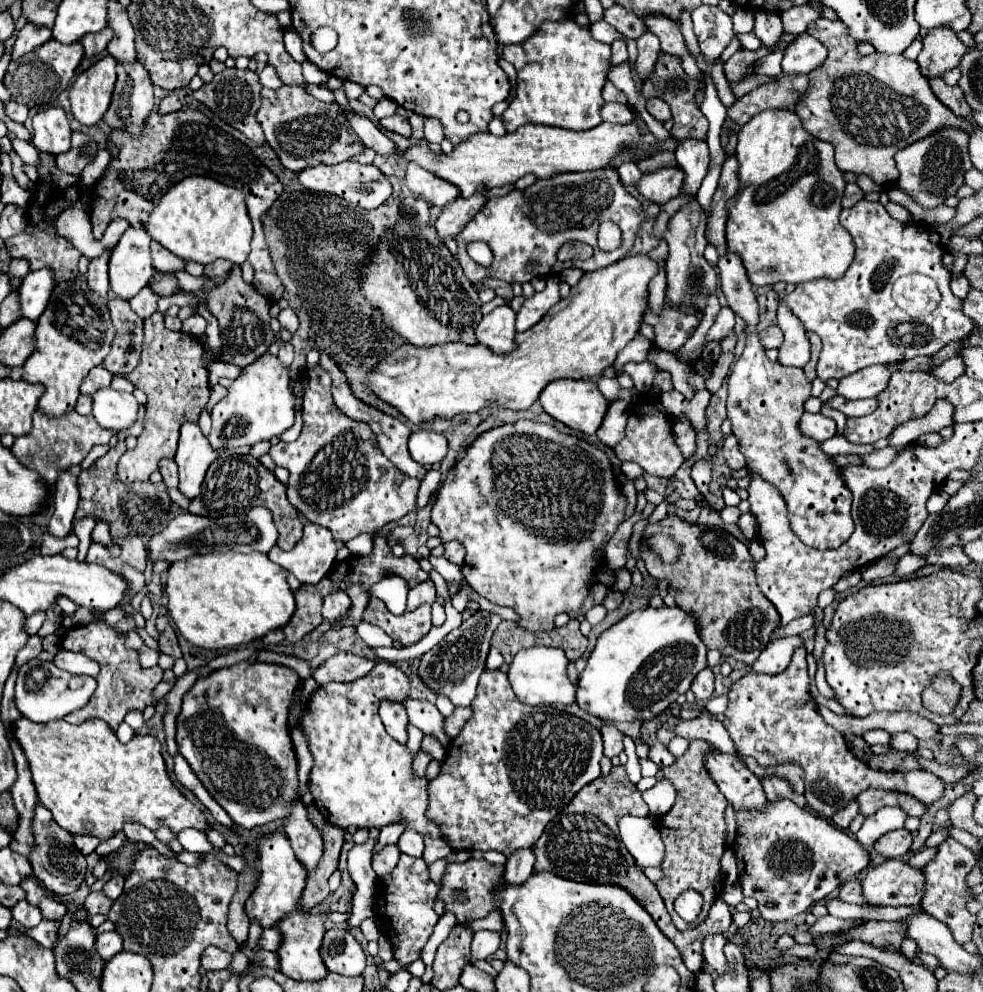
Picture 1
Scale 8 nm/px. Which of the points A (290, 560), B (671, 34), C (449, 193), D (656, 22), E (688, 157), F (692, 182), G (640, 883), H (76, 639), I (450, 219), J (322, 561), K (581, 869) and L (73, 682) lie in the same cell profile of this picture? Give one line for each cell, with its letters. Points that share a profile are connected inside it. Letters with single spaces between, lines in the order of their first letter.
A J
B D
C
E F
G K
H
I
L

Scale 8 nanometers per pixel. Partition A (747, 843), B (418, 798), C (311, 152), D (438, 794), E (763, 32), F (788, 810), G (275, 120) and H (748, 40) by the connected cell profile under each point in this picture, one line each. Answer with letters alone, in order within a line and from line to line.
A F
B
C G
D
E
H

